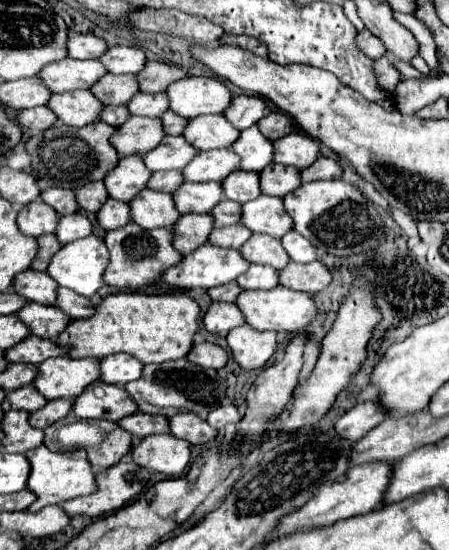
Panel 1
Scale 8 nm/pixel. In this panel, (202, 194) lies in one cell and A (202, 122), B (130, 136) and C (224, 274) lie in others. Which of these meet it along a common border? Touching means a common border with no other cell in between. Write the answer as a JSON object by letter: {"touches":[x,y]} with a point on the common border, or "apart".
{"A":"apart","B":"apart","C":"apart"}

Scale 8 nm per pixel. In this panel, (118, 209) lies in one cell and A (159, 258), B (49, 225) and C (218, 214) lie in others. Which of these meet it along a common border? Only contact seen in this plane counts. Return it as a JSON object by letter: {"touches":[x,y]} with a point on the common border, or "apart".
{"A":{"touches":[118,227]},"B":"apart","C":"apart"}

